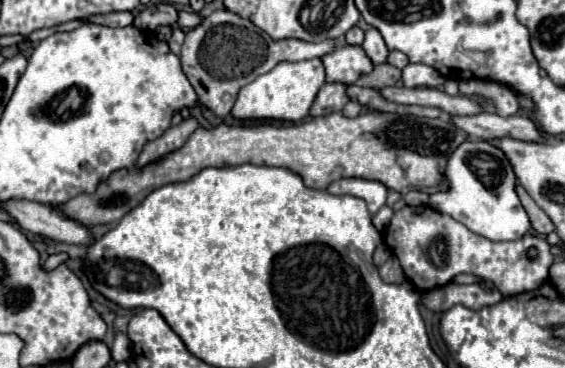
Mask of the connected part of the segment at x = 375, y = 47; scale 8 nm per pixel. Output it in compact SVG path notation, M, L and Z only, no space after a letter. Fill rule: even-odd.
M369 29L369 31L365 31L365 41L363 41L363 51L367 53L367 57L371 59L371 63L373 65L379 65L379 63L385 63L385 59L387 59L387 53L389 53L389 49L385 47L385 43L383 43L383 37L381 37L381 33L377 31L377 29Z

